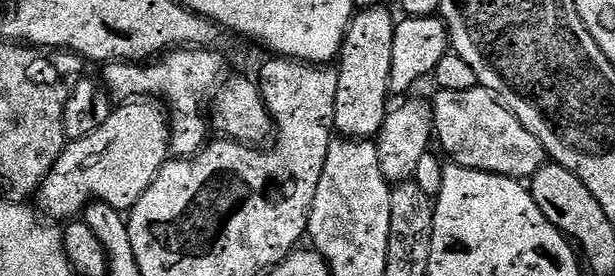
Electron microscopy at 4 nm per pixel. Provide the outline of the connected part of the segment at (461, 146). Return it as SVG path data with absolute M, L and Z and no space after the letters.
M479 85L466 92L442 90L435 96L434 138L455 165L517 180L531 180L546 164L542 143L491 90Z

